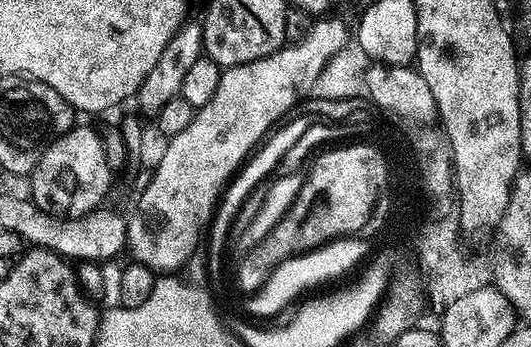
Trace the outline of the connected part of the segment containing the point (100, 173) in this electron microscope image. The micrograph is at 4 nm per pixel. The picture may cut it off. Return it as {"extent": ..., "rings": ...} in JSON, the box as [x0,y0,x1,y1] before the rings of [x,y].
{"extent":[30,125,114,218],"rings":[[[73,125],[46,148],[42,160],[30,175],[31,201],[36,207],[59,218],[77,218],[99,210],[105,205],[104,197],[112,186],[114,171],[104,151],[104,140],[88,126]]]}

